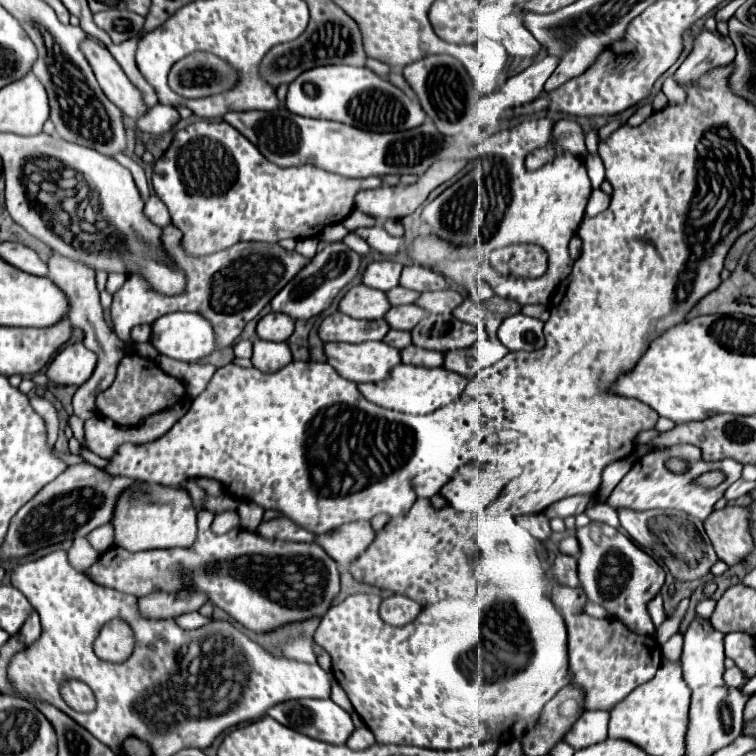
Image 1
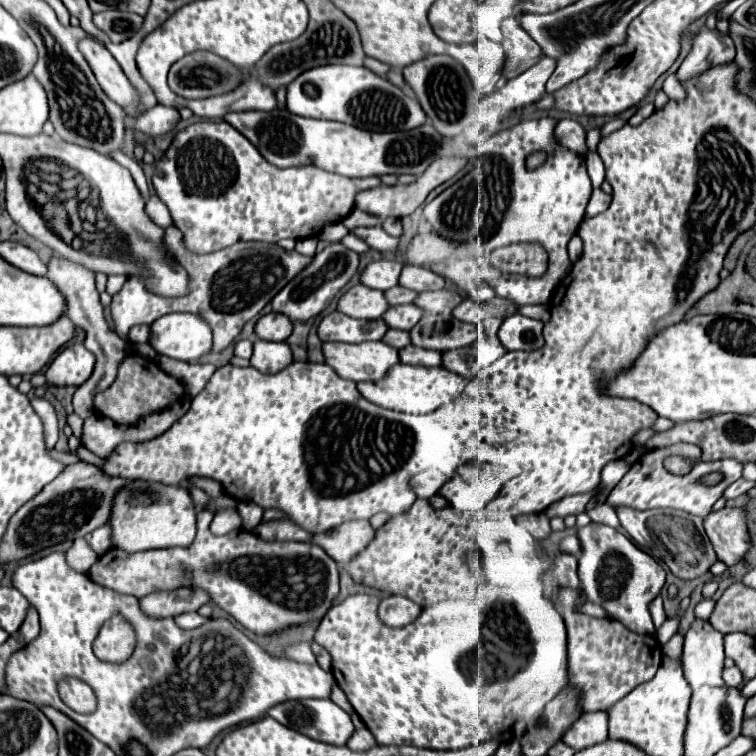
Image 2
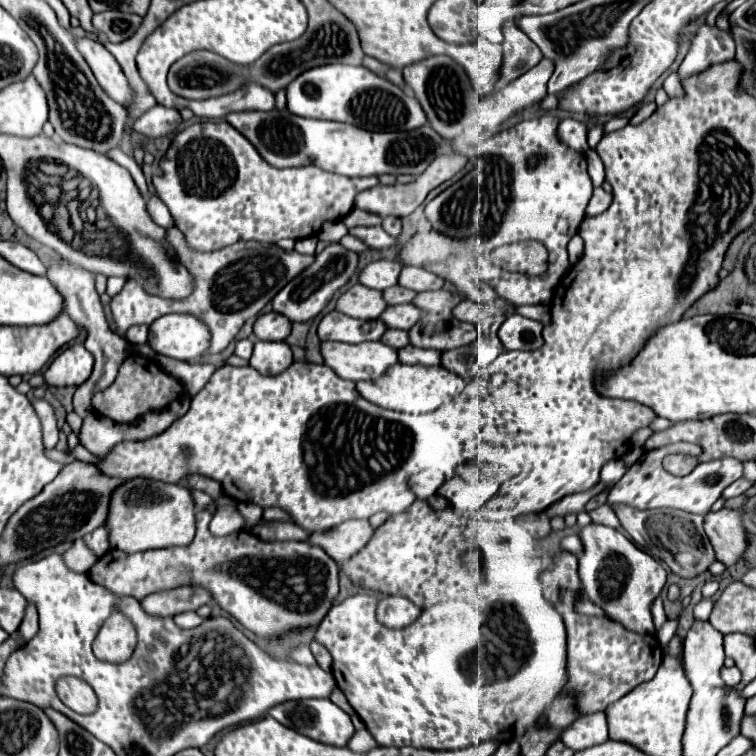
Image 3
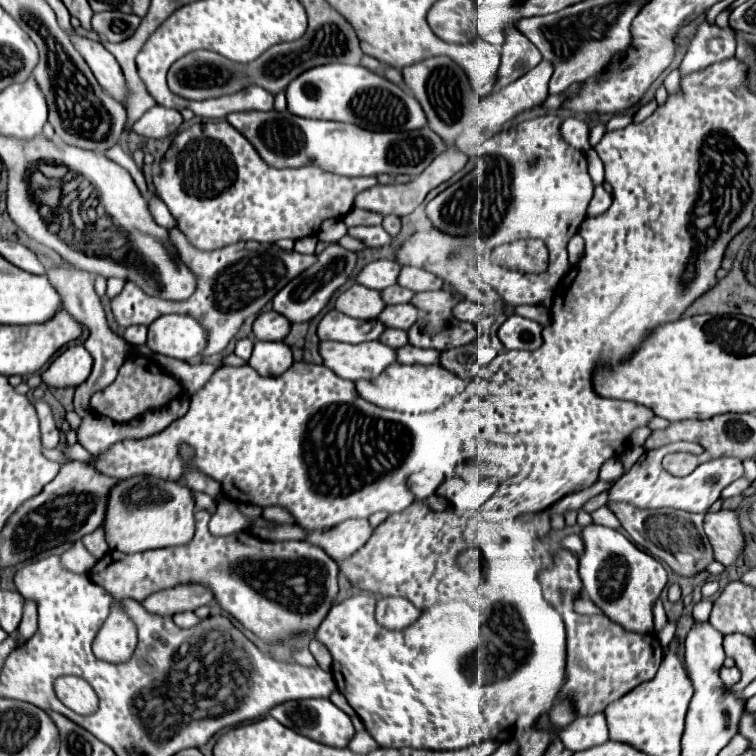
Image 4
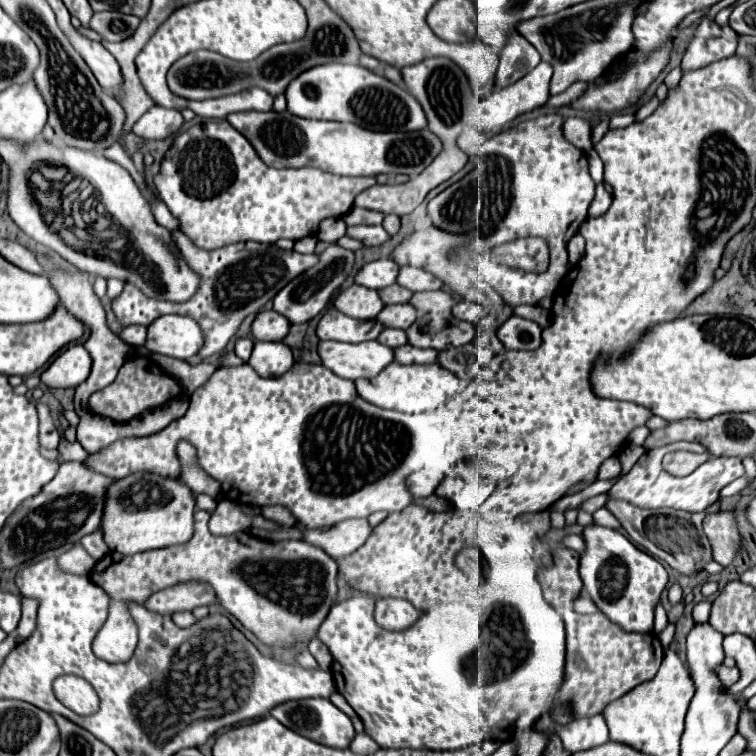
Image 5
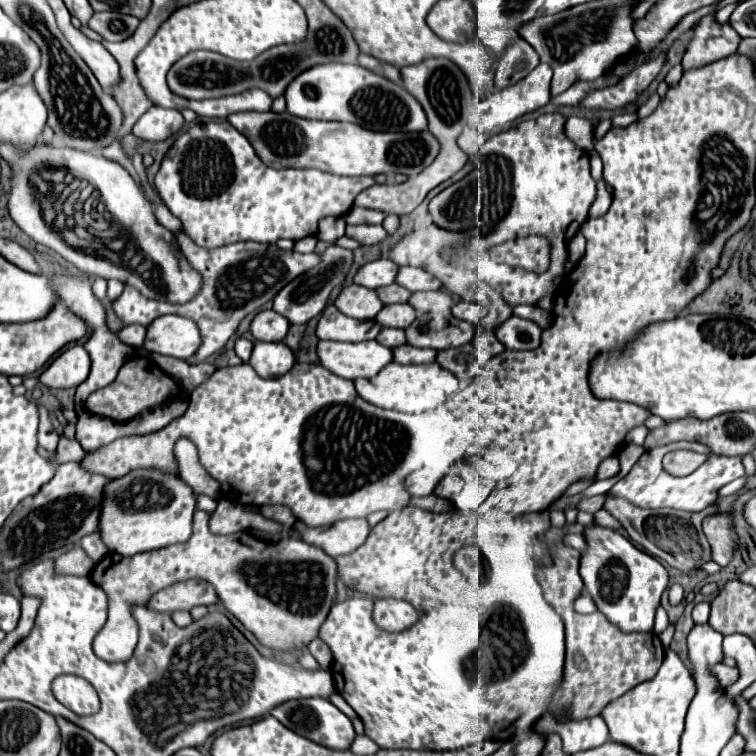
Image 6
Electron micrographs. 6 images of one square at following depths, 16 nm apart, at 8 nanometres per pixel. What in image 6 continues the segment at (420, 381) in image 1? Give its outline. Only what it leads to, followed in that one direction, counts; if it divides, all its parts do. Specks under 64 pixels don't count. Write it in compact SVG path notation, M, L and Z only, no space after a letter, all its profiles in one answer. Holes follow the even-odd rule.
M396 362L386 364L372 380L360 378L354 380L358 394L368 400L370 404L378 408L388 408L388 410L398 410L398 412L420 412L420 410L434 410L436 406L444 404L452 394L456 394L458 388L458 378L452 376L452 372L440 368L436 362L432 364L420 364L420 366L400 366Z

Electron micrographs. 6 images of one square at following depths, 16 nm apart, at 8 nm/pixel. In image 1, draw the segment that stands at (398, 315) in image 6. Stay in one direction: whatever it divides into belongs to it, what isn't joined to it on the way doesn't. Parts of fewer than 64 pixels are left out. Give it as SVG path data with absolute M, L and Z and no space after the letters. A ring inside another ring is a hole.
M408 304L408 306L392 306L386 314L384 320L390 324L390 328L394 330L410 330L414 328L420 318L424 318L424 310L416 304Z

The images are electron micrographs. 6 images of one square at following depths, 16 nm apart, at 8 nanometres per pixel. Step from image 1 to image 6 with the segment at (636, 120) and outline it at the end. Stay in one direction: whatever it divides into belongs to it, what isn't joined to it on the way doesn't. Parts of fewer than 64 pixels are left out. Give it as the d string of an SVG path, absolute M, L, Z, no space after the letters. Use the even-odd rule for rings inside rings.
M654 92L650 98L638 108L638 120L649 116L658 107L659 103L660 97L657 92Z

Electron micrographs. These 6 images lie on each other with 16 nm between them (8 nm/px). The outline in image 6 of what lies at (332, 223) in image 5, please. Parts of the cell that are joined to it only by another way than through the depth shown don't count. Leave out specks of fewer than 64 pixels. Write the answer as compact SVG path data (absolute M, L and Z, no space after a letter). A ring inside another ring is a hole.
M326 216L324 220L320 220L318 224L318 240L324 240L324 242L336 242L338 238L344 236L344 228L346 228L346 222L342 216Z

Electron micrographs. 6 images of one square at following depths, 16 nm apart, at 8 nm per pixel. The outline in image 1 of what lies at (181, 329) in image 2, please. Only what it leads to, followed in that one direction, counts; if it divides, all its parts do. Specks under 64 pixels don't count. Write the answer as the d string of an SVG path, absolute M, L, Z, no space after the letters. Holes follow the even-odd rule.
M174 312L160 316L152 324L150 344L168 358L200 362L214 352L214 332L202 316Z

